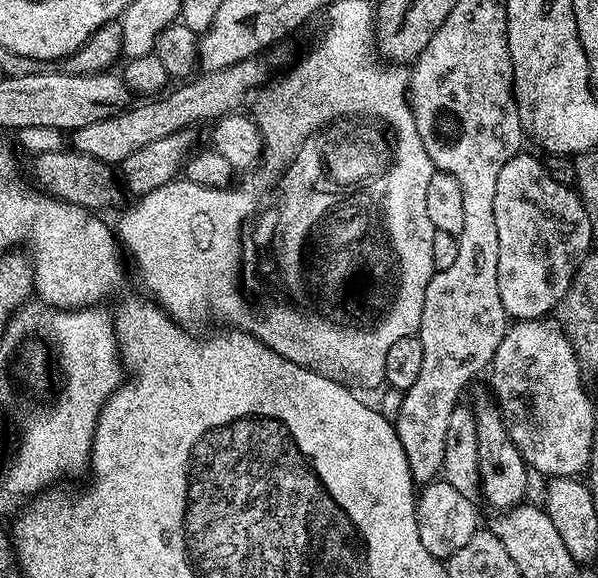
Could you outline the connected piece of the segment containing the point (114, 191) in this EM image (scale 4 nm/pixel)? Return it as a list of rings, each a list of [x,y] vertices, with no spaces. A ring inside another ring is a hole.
[[[62,147],[59,151],[36,154],[32,161],[33,177],[38,181],[34,182],[50,197],[70,201],[73,205],[78,205],[80,209],[90,211],[109,209],[112,205],[119,204],[121,197],[123,198],[123,189],[114,170],[97,157]]]

